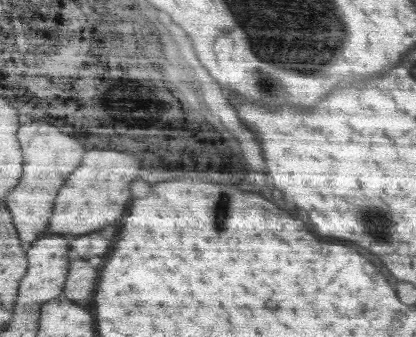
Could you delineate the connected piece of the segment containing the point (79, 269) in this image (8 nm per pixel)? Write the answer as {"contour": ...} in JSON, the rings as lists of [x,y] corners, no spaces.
{"contour":[[[74,258],[70,262],[70,272],[67,274],[63,293],[58,300],[62,298],[84,304],[88,298],[94,296],[96,278],[98,278],[98,270],[90,262]]]}

